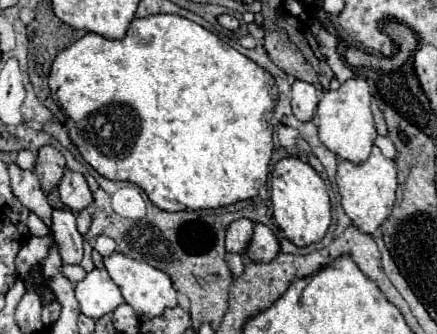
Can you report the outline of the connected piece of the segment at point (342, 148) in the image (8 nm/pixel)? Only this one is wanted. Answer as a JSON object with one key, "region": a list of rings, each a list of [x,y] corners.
{"region":[[[352,77],[344,81],[336,91],[330,89],[320,93],[316,117],[318,117],[318,137],[332,153],[354,163],[362,163],[368,159],[376,139],[376,127],[370,111],[370,83],[366,79]]]}

